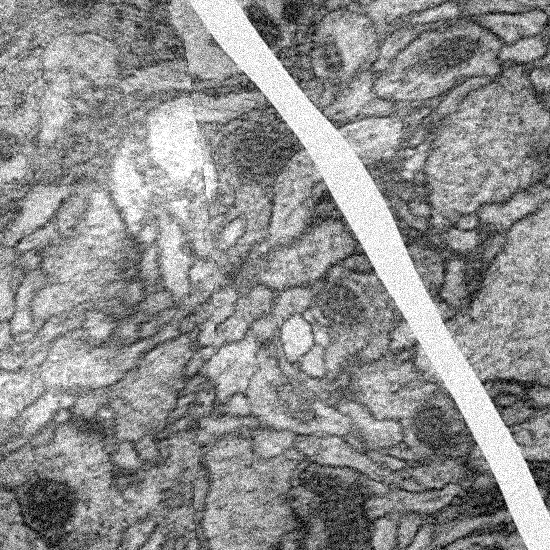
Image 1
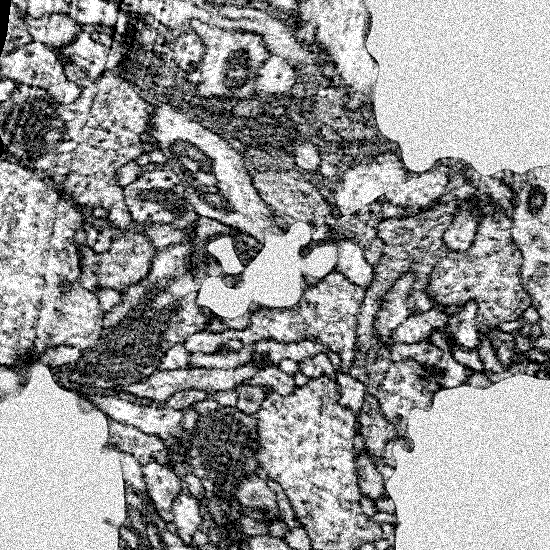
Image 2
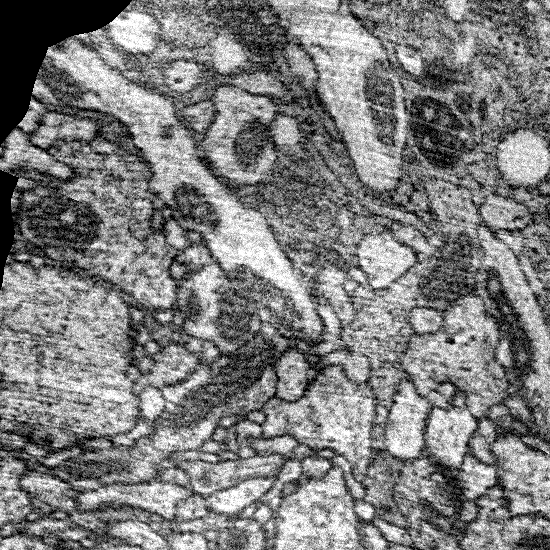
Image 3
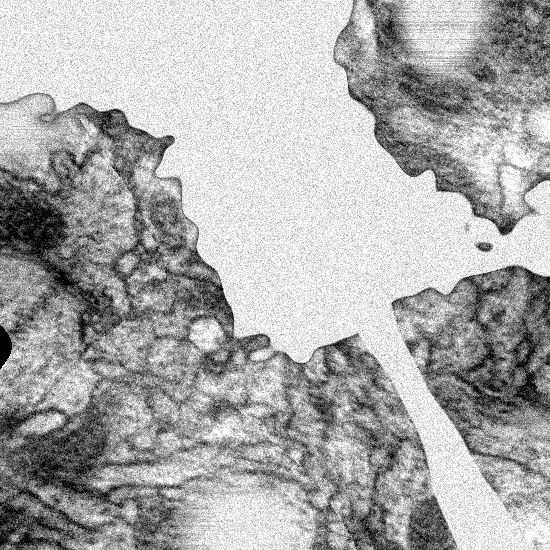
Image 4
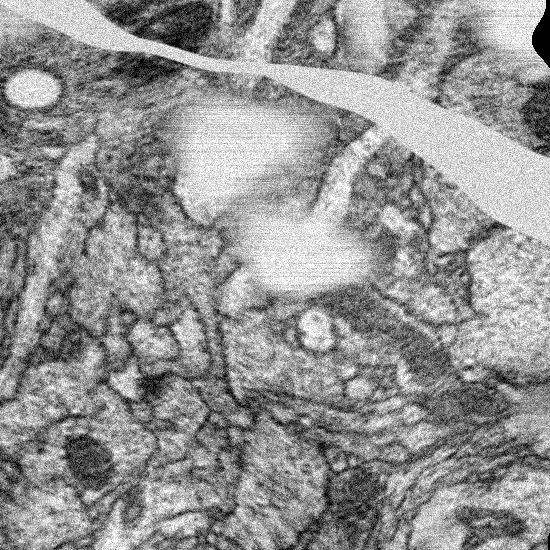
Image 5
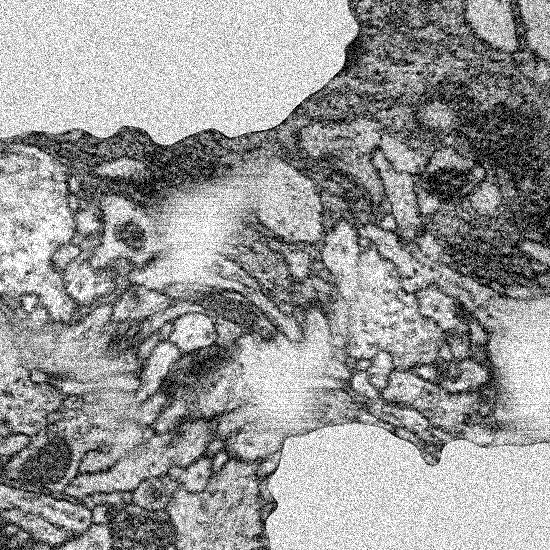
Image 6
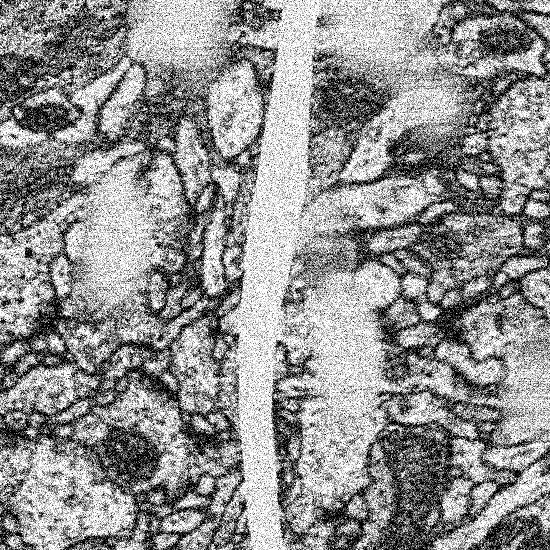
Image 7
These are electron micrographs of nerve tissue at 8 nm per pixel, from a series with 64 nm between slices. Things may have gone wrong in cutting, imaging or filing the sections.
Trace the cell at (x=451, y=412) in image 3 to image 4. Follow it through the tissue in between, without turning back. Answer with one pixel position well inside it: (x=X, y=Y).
(x=322, y=394)

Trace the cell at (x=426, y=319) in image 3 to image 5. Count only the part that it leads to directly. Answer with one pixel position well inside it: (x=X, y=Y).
(x=150, y=244)

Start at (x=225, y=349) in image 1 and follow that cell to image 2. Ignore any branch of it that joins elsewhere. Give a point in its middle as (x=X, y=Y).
(x=327, y=315)

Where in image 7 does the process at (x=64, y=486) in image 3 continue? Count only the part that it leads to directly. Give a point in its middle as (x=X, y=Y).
(x=518, y=458)

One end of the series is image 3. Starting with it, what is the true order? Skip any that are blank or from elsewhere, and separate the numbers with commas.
3, 5, 2, 4, 6, 7, 1

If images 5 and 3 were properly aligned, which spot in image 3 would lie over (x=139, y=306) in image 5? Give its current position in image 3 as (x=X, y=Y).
(x=434, y=375)

